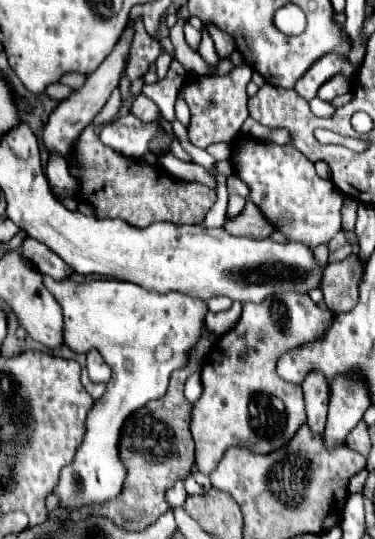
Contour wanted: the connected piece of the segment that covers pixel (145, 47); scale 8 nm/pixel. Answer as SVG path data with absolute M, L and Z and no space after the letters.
M137 16L133 46L131 46L131 54L129 54L129 62L127 62L127 78L131 82L141 78L147 72L149 64L153 64L159 58L159 54L163 54L163 52L165 52L165 48L145 32L143 18Z

